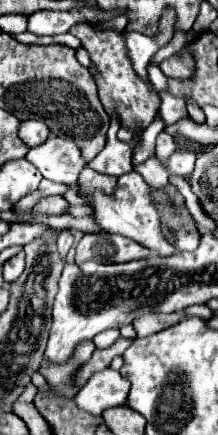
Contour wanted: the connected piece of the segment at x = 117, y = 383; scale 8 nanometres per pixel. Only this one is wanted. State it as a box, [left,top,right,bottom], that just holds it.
[74,368,130,416]

